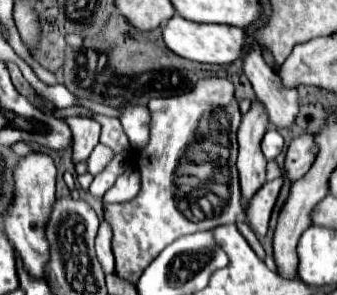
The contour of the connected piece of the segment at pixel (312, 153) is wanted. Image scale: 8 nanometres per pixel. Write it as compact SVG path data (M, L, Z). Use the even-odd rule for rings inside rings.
M312 135L296 137L290 143L286 159L284 159L284 175L294 183L308 171L308 167L314 163L314 159L316 159L316 143L314 143Z

